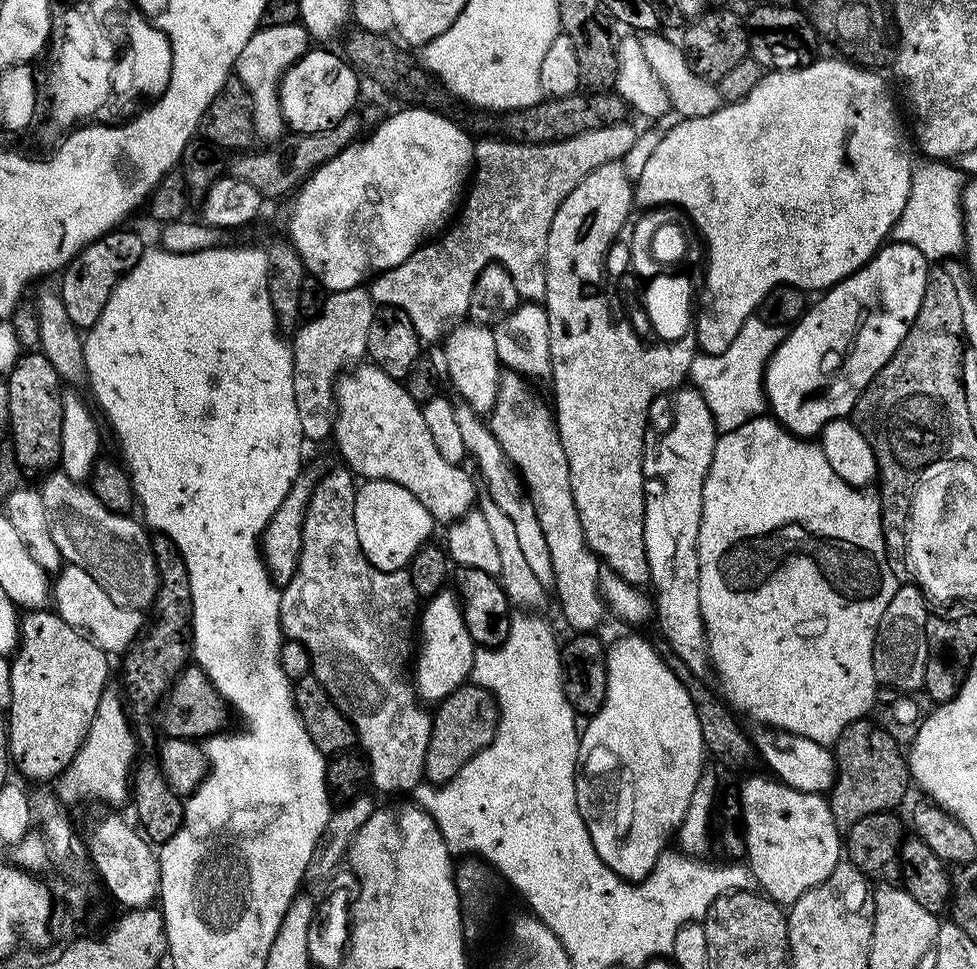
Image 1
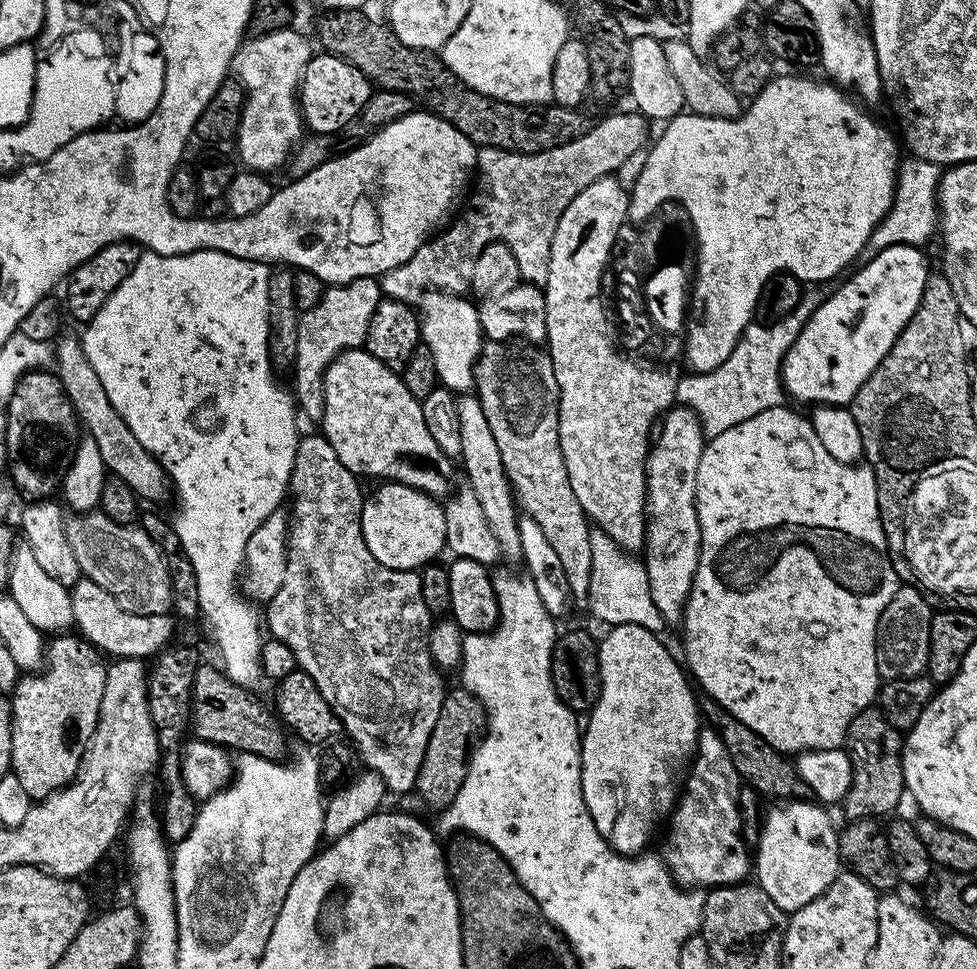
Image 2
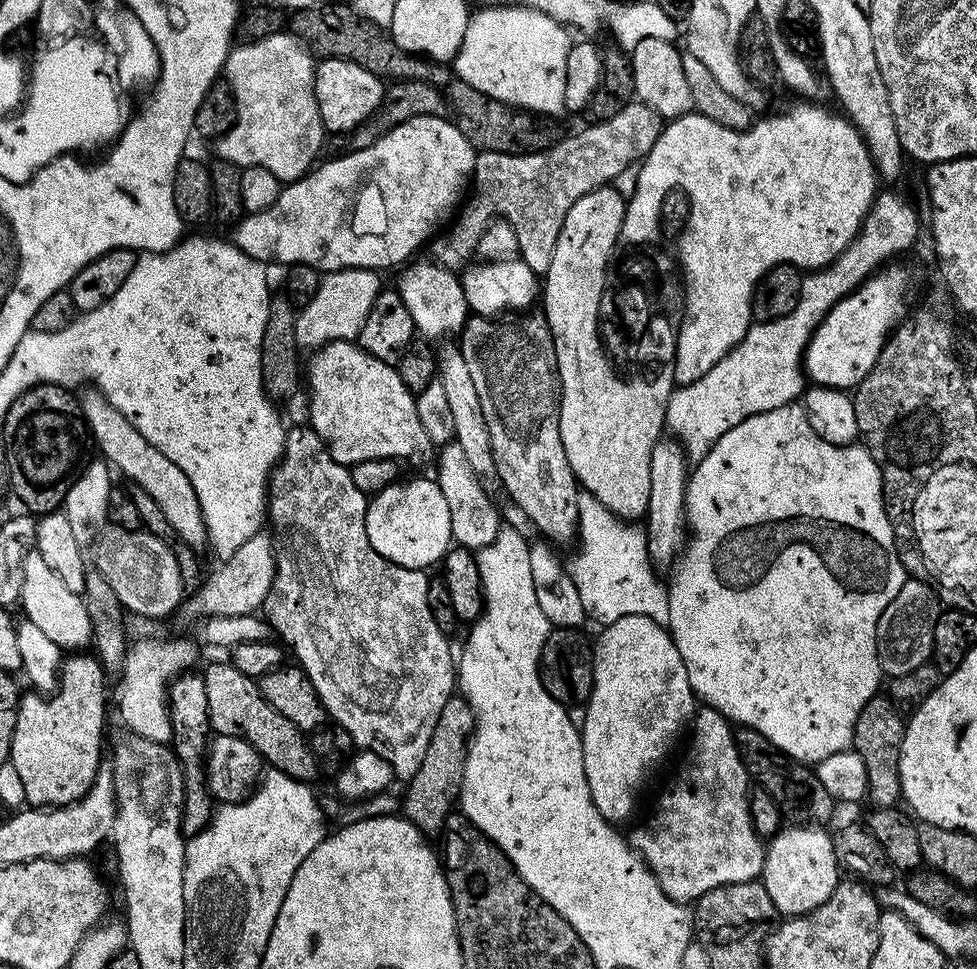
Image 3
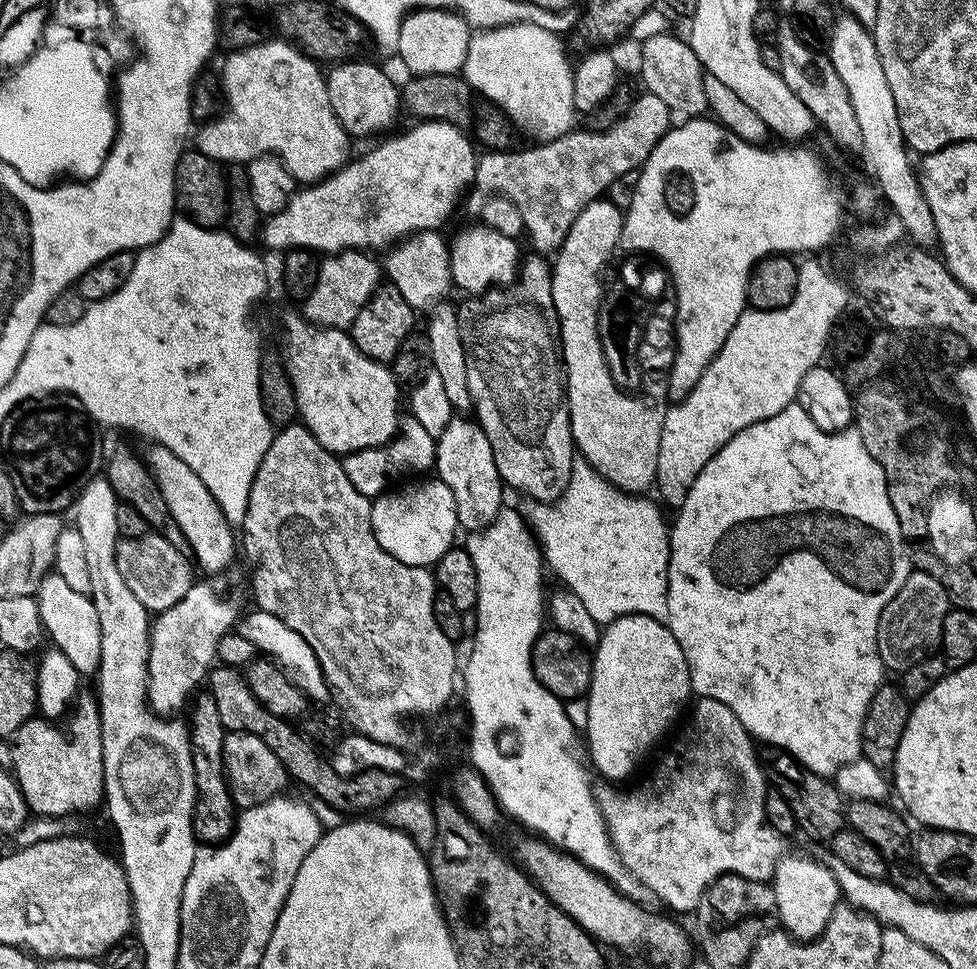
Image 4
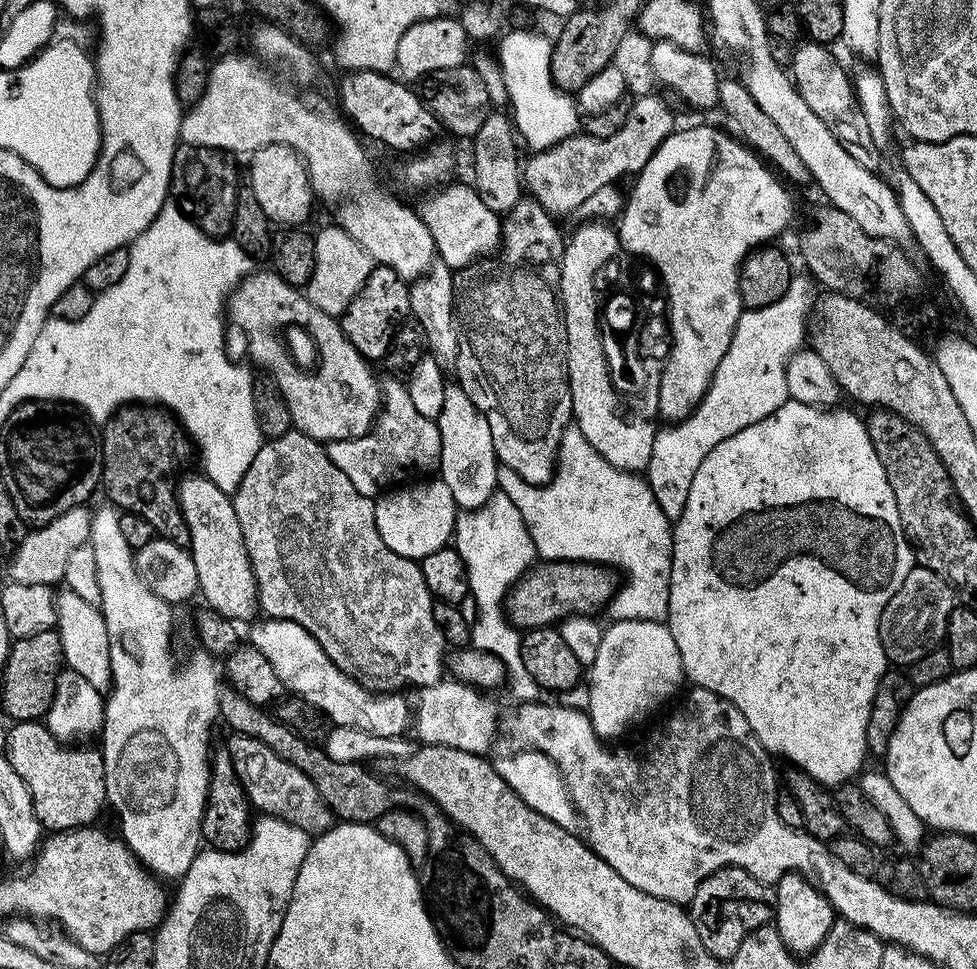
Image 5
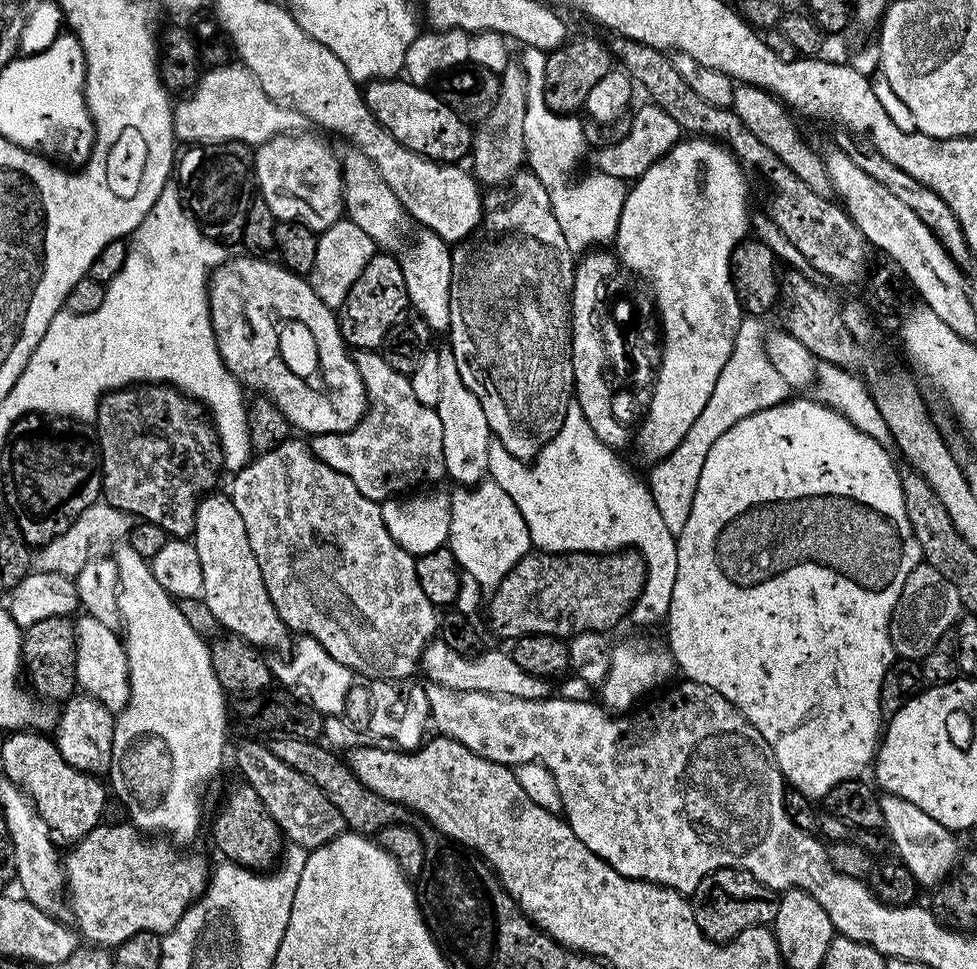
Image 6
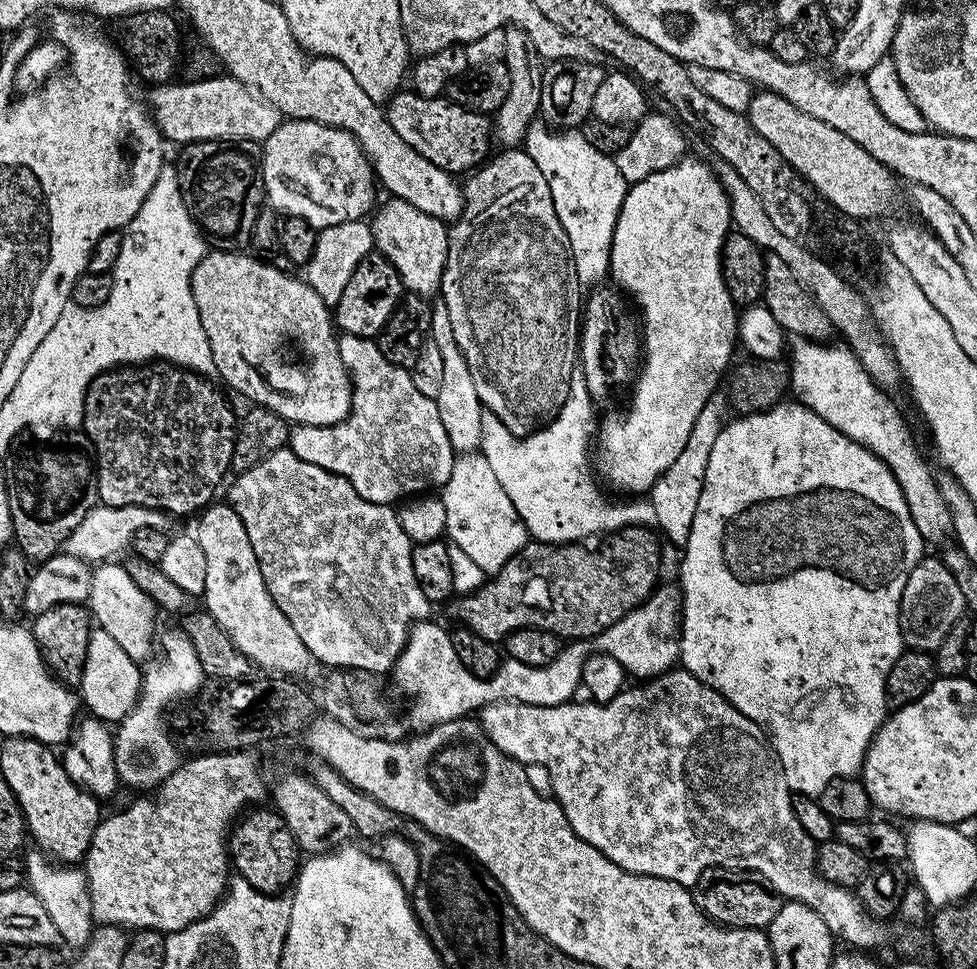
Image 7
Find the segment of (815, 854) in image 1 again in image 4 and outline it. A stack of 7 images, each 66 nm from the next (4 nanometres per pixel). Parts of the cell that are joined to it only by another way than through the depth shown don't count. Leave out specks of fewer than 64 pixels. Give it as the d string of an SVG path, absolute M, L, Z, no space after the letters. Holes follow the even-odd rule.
M785 854L776 864L770 883L778 906L779 927L795 940L816 940L826 930L836 905L842 900L840 887L827 863L819 864L808 856Z

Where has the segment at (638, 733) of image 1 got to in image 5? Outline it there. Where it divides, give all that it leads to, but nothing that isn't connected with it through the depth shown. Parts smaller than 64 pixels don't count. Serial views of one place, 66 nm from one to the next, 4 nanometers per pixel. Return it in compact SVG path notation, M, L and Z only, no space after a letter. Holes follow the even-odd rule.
M618 620L609 623L603 631L596 660L588 670L590 688L586 711L600 738L611 740L672 697L686 677L678 644L665 623Z

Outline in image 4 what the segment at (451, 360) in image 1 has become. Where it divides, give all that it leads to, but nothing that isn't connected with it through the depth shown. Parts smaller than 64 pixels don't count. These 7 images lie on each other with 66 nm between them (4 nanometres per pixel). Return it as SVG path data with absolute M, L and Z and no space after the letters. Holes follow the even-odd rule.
M436 230L405 235L399 241L401 244L388 257L383 257L382 268L387 279L414 310L435 308L447 297L444 295L447 294L448 288L453 287L452 267L448 261L450 248L440 235L441 233Z

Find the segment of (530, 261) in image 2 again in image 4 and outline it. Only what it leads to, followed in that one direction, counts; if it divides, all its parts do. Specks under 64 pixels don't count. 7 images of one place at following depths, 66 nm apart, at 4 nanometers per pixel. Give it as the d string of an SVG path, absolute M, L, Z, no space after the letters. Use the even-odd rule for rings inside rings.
M647 91L641 95L633 99L627 114L605 132L573 130L565 136L559 136L556 140L537 143L535 145L537 148L524 148L521 152L516 152L517 150L485 151L476 162L475 187L480 187L484 194L495 194L512 200L514 206L521 212L526 239L528 238L529 242L536 247L533 249L540 254L555 253L562 246L570 226L574 226L574 218L578 218L580 211L591 200L601 199L607 193L604 191L615 180L622 179L627 172L635 173L644 165L654 146L658 146L658 142L667 134L673 123L673 113L669 111L666 103Z

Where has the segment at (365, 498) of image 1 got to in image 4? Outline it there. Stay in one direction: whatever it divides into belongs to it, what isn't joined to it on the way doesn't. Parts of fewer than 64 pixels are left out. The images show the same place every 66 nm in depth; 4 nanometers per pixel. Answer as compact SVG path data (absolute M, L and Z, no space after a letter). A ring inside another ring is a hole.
M438 478L432 480L432 482L426 482L406 490L390 490L373 499L371 525L374 528L378 544L392 557L398 558L400 562L407 565L418 565L427 568L434 566L440 560L442 554L453 547L455 543L454 536L456 532L458 533L457 510L454 507L454 498L450 488Z

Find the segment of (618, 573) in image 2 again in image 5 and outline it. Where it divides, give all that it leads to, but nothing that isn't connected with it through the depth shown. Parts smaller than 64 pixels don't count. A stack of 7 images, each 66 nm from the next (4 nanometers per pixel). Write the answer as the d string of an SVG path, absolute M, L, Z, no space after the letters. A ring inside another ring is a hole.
M579 430L571 433L570 444L572 440L572 468L557 467L554 473L554 479L546 484L531 484L526 482L518 474L514 474L514 470L506 467L501 467L496 473L496 483L499 491L505 492L510 498L510 502L514 502L514 506L518 506L518 514L522 514L522 522L526 522L526 530L530 530L530 538L536 547L536 555L541 561L549 560L583 560L590 564L602 564L613 570L619 570L628 581L623 581L622 587L617 591L616 595L608 603L606 615L609 621L618 621L626 619L636 620L654 620L667 621L668 619L668 599L670 598L670 570L672 569L672 530L673 525L666 518L666 514L662 514L662 506L658 506L658 502L654 498L654 494L650 490L647 479L643 475L635 472L623 472L614 466L610 466L610 462L606 462L606 458L602 458L602 454L598 454L590 446L590 442L586 442Z

